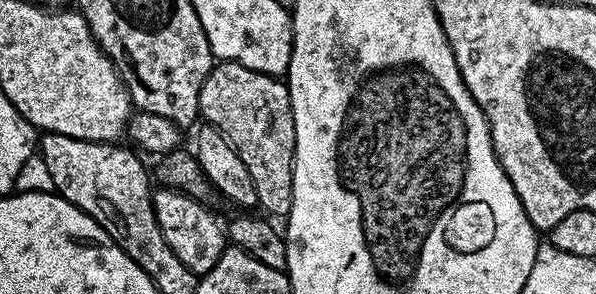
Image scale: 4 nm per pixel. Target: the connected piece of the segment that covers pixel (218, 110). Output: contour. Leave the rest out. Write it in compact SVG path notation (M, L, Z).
M221 61L211 68L209 75L203 81L203 89L199 89L199 109L201 110L200 118L208 126L222 131L227 137L227 141L231 141L231 145L239 153L243 165L247 165L247 173L251 173L251 185L255 185L257 207L269 217L274 217L273 215L281 215L281 217L288 216L289 210L291 209L291 201L293 200L293 162L295 161L295 117L291 109L291 97L289 96L288 86L280 78L272 75L264 75L262 71L252 71L238 63Z

